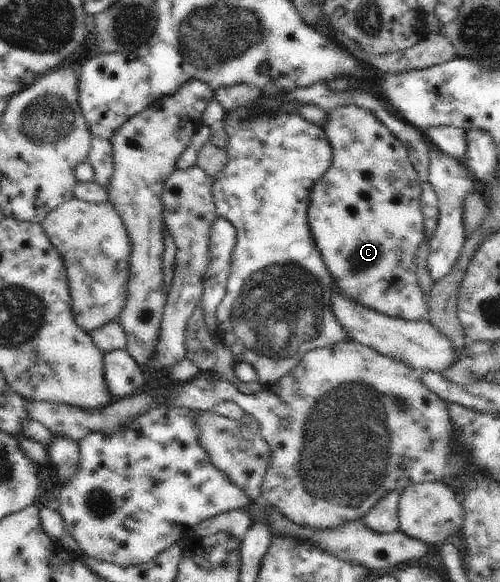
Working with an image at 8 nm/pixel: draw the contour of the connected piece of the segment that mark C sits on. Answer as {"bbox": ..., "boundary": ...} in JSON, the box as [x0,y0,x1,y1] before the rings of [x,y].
{"bbox":[308,104,429,320],"boundary":[[[351,104],[348,106],[341,105],[339,108],[330,110],[328,118],[322,127],[332,147],[332,162],[329,169],[323,174],[323,177],[312,187],[310,193],[310,204],[308,207],[308,222],[310,225],[311,235],[314,237],[315,245],[321,252],[323,261],[329,270],[329,273],[336,281],[337,287],[350,300],[356,301],[365,307],[377,310],[394,318],[403,318],[406,320],[423,320],[427,319],[429,313],[428,299],[423,298],[421,287],[417,284],[417,264],[415,255],[419,245],[423,243],[426,235],[424,234],[424,215],[420,195],[422,189],[418,181],[418,173],[408,161],[408,151],[389,128],[377,119],[372,111],[363,109],[361,106]]]}

